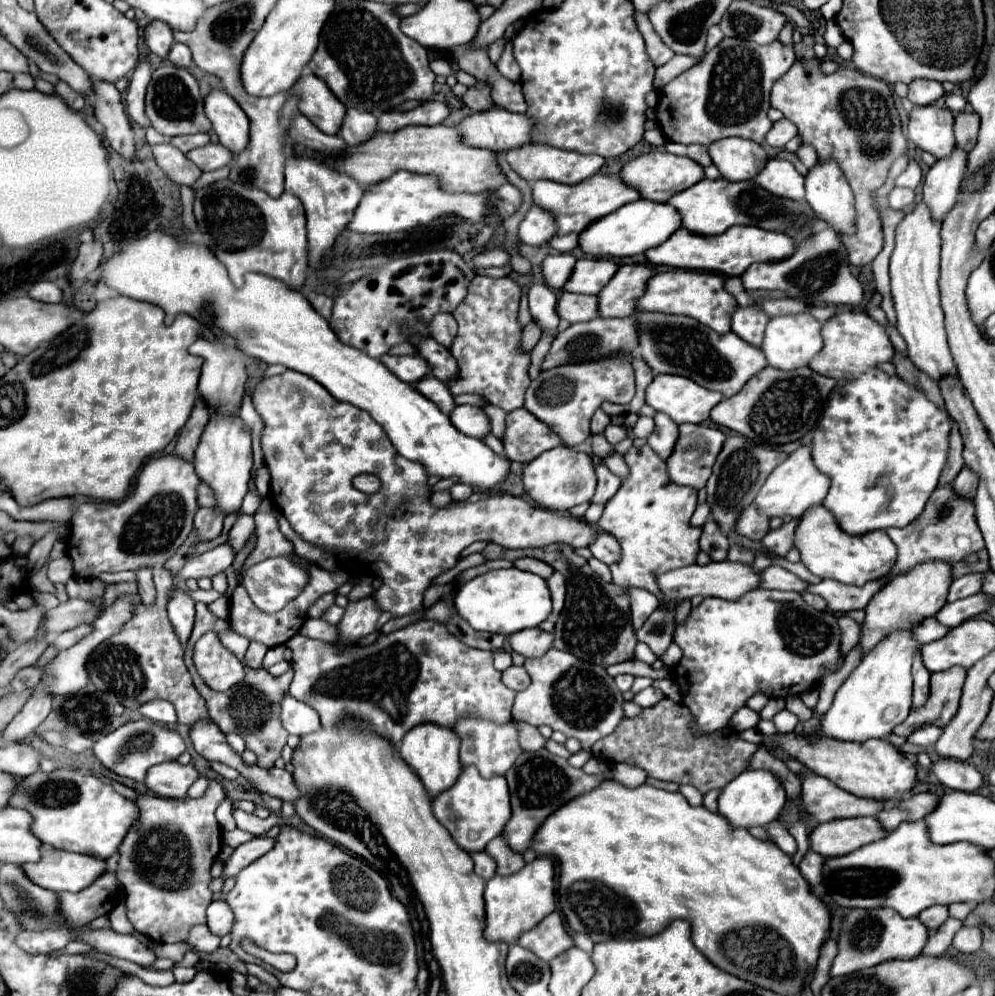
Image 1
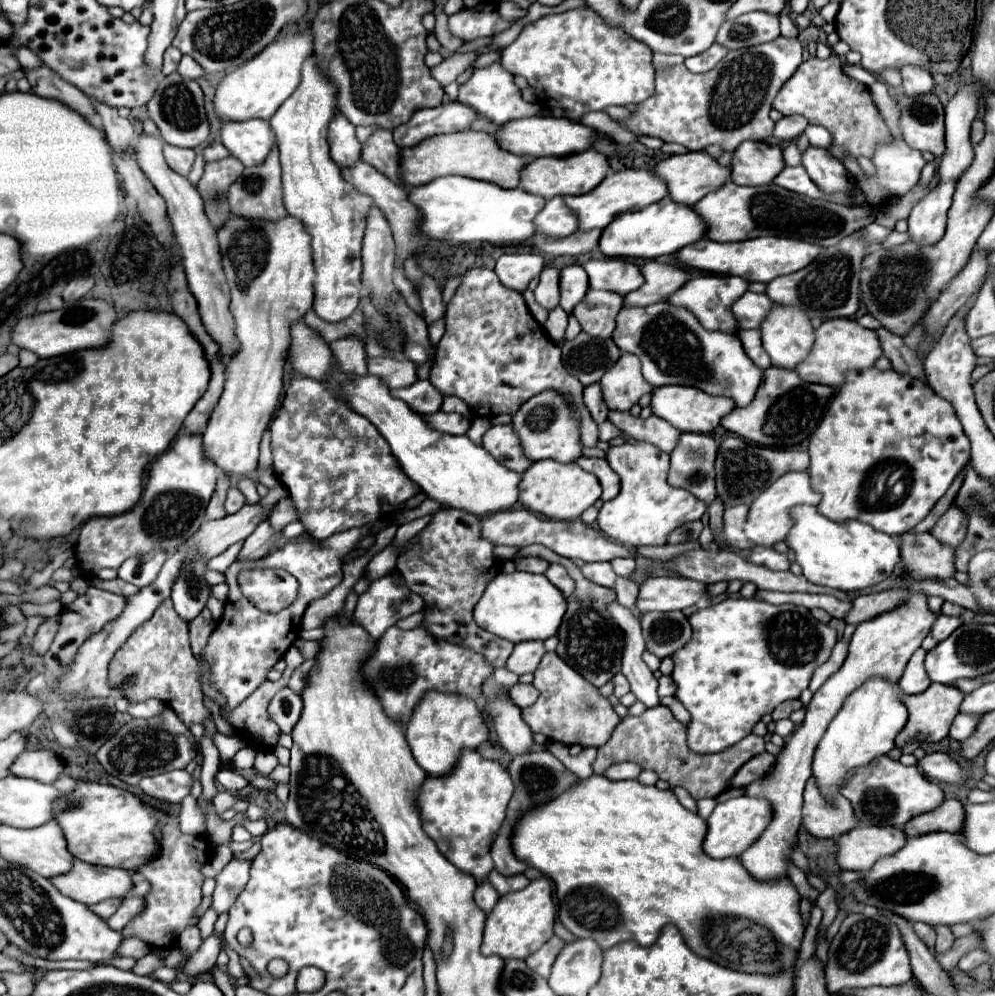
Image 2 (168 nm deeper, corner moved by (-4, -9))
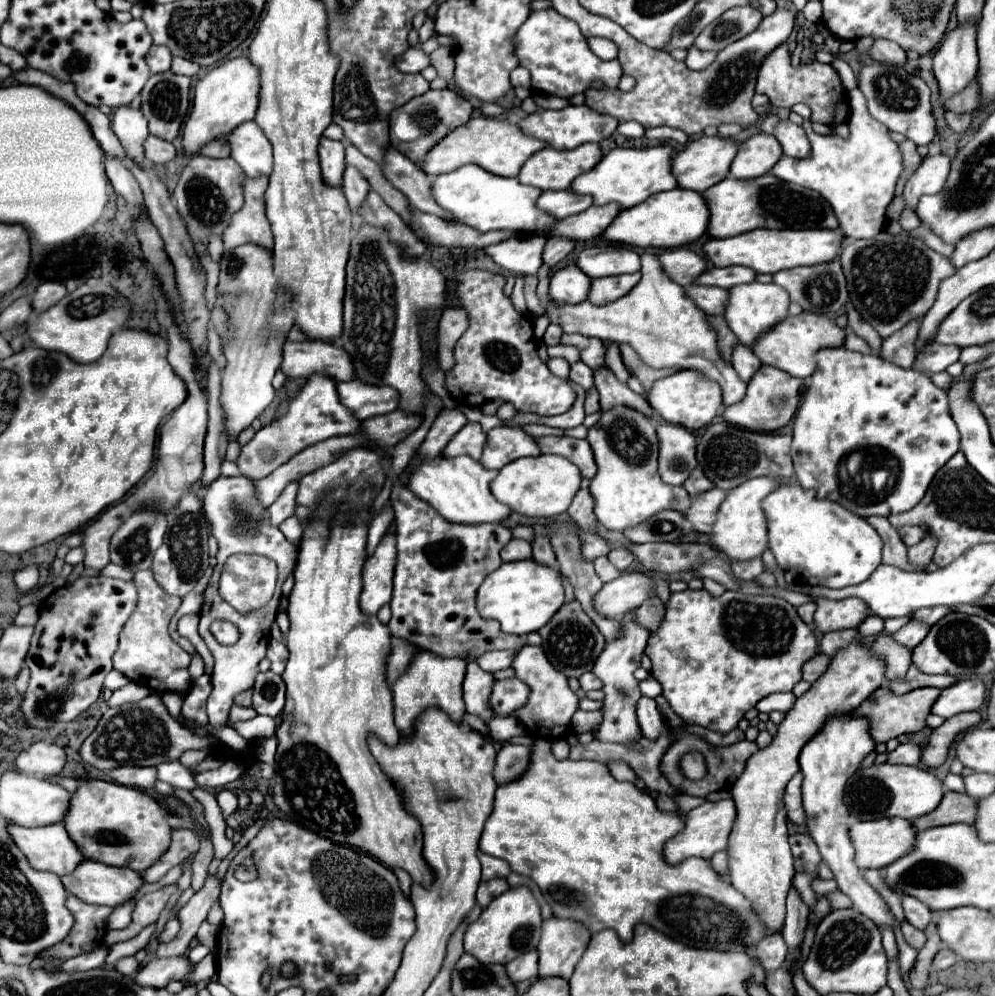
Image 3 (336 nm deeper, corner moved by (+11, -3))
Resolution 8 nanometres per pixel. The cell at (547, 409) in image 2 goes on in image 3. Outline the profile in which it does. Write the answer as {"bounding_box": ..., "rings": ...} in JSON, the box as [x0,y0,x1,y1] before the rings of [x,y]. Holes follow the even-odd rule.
{"bounding_box":[481,427,541,469],"rings":[[[495,427],[487,433],[487,447],[483,451],[481,463],[489,469],[501,469],[505,463],[525,455],[541,455],[541,447],[533,435],[529,435],[521,427]]]}

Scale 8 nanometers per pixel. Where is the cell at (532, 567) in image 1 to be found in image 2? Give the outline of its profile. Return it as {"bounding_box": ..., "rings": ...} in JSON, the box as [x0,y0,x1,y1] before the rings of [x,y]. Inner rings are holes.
{"bounding_box":[514,557,548,573],"rings":[[[520,557],[514,561],[518,571],[528,571],[528,573],[546,573],[548,569],[548,561],[540,559],[540,557]]]}

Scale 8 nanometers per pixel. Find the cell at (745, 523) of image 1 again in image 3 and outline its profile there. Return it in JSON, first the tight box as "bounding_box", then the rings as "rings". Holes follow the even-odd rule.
{"bounding_box":[685,489,727,533],"rings":[[[711,489],[711,491],[691,499],[691,507],[685,511],[685,515],[687,515],[687,521],[693,525],[693,529],[697,529],[699,533],[713,531],[717,511],[719,511],[725,495],[727,493],[721,489]]]}

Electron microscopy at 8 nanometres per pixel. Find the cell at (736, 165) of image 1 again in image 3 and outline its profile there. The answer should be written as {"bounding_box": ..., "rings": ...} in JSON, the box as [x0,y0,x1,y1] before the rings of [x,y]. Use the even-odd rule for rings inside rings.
{"bounding_box":[731,133,781,179],"rings":[[[757,133],[739,143],[737,157],[731,163],[731,175],[737,179],[753,179],[771,171],[781,159],[781,145],[773,135]]]}

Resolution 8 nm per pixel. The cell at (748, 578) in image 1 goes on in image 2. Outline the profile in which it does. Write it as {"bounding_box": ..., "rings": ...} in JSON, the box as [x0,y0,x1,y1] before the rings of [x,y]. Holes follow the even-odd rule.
{"bounding_box":[636,577,706,611],"rings":[[[648,577],[640,585],[636,609],[646,611],[680,611],[704,599],[706,585],[684,577]]]}

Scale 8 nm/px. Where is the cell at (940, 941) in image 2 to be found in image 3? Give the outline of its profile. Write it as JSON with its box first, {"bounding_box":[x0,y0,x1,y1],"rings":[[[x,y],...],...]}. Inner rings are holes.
{"bounding_box":[903,897,931,931],"rings":[[[903,897],[903,909],[905,909],[905,917],[907,921],[917,927],[919,931],[925,931],[927,923],[931,921],[931,911],[925,903],[917,901],[915,897]]]}

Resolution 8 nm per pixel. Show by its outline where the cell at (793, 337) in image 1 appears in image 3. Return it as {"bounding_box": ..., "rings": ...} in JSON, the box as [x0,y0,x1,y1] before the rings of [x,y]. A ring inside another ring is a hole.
{"bounding_box":[725,283,789,347],"rings":[[[747,283],[747,285],[737,285],[733,289],[729,289],[731,297],[727,303],[727,311],[725,311],[725,321],[729,325],[729,329],[735,333],[735,337],[751,347],[761,335],[765,335],[769,329],[775,327],[775,323],[779,323],[781,319],[787,317],[789,311],[789,295],[785,293],[785,289],[781,289],[779,285],[773,283]]]}

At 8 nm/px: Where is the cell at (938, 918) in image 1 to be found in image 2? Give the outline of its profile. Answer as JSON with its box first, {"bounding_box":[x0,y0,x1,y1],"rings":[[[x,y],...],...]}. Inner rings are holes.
{"bounding_box":[914,923,936,947],"rings":[[[916,923],[916,925],[914,925],[914,931],[916,931],[916,935],[918,935],[928,947],[934,947],[936,933],[934,933],[934,927],[932,927],[932,925],[928,925],[928,923]]]}

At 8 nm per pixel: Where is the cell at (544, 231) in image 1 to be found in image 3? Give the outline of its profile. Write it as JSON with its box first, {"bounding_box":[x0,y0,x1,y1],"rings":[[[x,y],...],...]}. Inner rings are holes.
{"bounding_box":[537,191,591,219],"rings":[[[543,191],[537,199],[537,207],[555,219],[577,215],[591,207],[591,197],[577,197],[569,191]]]}

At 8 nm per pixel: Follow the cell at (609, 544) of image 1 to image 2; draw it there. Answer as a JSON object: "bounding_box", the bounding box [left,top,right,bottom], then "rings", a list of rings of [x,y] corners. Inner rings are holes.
{"bounding_box":[612,559,636,577],"rings":[[[614,559],[614,561],[612,561],[612,567],[614,567],[616,575],[624,575],[624,577],[628,577],[628,575],[634,573],[634,569],[636,569],[636,561],[634,561],[634,559]]]}

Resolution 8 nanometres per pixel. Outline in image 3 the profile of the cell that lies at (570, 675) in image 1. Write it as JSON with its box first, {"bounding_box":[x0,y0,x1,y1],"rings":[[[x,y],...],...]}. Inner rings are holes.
{"bounding_box":[511,645,579,739],"rings":[[[525,645],[517,653],[517,657],[513,661],[513,669],[517,673],[517,679],[521,679],[523,683],[529,685],[531,693],[529,693],[527,703],[521,709],[513,711],[511,717],[521,721],[525,725],[525,729],[529,731],[529,735],[533,735],[533,737],[557,739],[557,737],[565,735],[565,731],[571,725],[571,717],[579,709],[579,697],[571,691],[567,677],[547,661],[541,647],[533,647],[533,645]]]}

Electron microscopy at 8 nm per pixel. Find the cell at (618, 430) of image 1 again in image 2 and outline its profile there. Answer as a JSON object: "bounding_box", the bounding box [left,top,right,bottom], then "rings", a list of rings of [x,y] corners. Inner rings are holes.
{"bounding_box":[598,419,620,441],"rings":[[[606,419],[604,423],[598,425],[598,439],[600,441],[610,441],[610,439],[616,439],[620,437],[620,431],[610,423],[610,419]]]}

